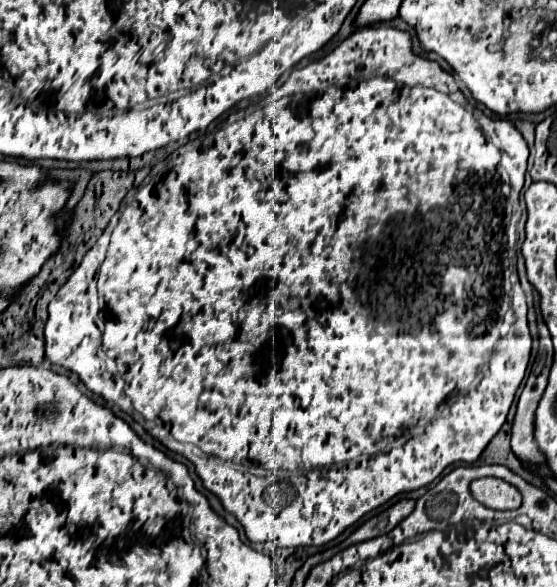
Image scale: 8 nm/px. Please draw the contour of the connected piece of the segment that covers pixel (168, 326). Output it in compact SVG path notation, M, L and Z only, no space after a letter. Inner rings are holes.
M386 26L356 30L322 60L294 70L290 78L272 92L272 96L262 98L246 110L234 112L216 132L200 136L194 146L180 148L164 162L156 164L134 202L126 210L118 210L117 219L122 216L118 226L115 215L100 240L82 258L80 266L72 272L48 306L50 316L44 329L45 357L52 364L76 372L94 394L108 400L114 378L106 370L104 360L98 358L102 342L104 354L114 358L118 364L118 372L126 382L124 392L134 410L146 420L168 428L174 440L198 446L198 452L182 456L196 466L204 488L214 492L224 510L238 518L250 542L270 540L280 548L324 546L362 516L384 506L390 498L430 484L450 464L476 462L508 416L510 404L526 374L532 350L528 307L516 269L516 256L510 258L510 307L503 318L498 318L504 298L502 264L506 250L506 226L510 222L510 202L514 210L514 194L518 204L518 192L524 186L528 146L509 119L489 118L482 113L481 124L473 113L466 112L456 102L467 102L467 99L458 89L452 74L442 69L438 62L416 56L408 32ZM504 154L510 156L510 162L502 162Z

